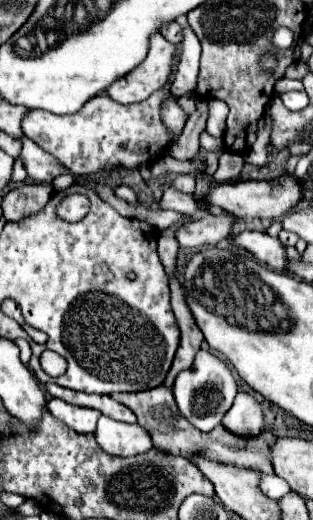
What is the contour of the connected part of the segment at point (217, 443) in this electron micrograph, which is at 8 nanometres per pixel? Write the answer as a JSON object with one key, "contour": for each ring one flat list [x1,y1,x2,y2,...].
{"contour":[[164,384,156,386,152,390,144,390,144,392,120,392,120,394,114,394,114,398,118,402,126,404,128,408,132,408,138,422,142,424,142,428,146,428,146,432,150,432,154,446,160,452,166,452,166,454,172,454,172,456,182,456,182,458,202,454,208,460,240,466,240,468,246,468,246,470,258,470,258,472,264,472,264,474,274,472,272,462,270,462,270,448,272,448,276,436,272,434,272,430,268,426,264,426,262,432,258,436,254,436,252,440,232,434,222,424,218,424,210,432,200,432,178,412,178,406,176,406,174,396,172,396,172,388,168,388]]}

